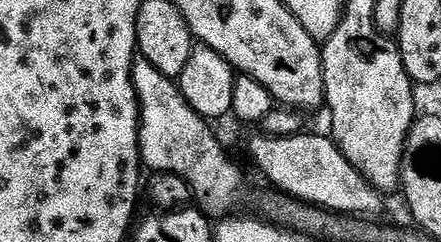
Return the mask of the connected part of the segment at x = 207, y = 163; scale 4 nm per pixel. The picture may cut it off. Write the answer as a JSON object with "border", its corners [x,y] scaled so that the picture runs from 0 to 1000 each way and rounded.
{"border":[[[320,236],[304,252],[304,376],[313,393],[317,446],[317,657],[342,694],[342,711],[379,707],[392,723],[406,723],[431,769],[431,802],[438,835],[447,843],[460,888],[485,913],[503,913],[528,893],[531,872],[549,839],[549,785],[558,756],[549,744],[549,707],[512,645],[499,579],[485,562],[485,541],[474,504],[447,475],[426,434],[426,417],[413,397],[397,331],[383,326],[363,285],[354,285],[333,244]]]}

